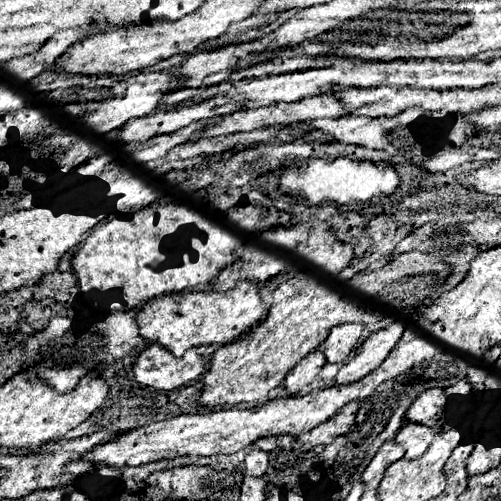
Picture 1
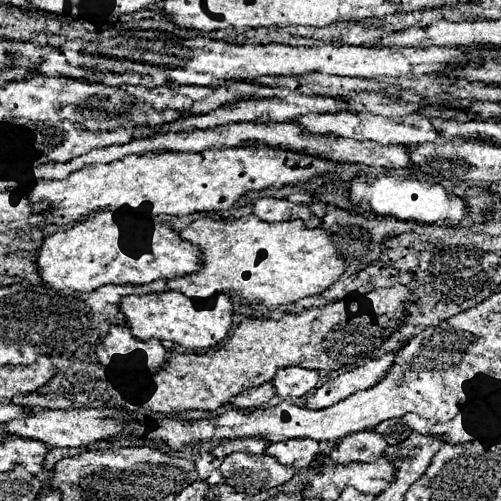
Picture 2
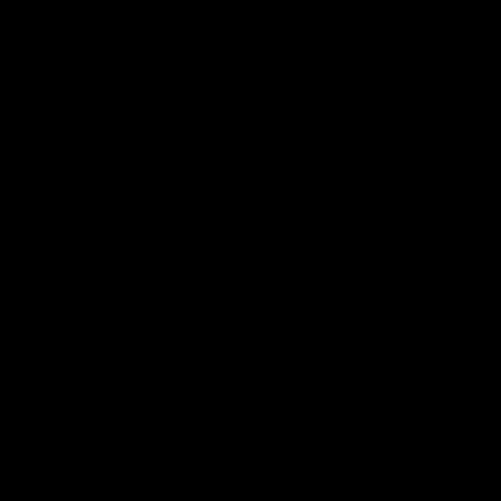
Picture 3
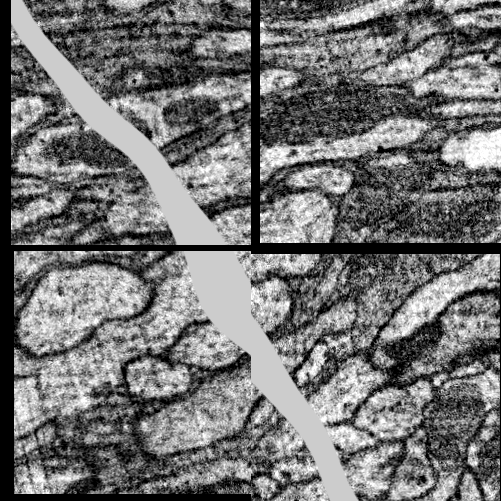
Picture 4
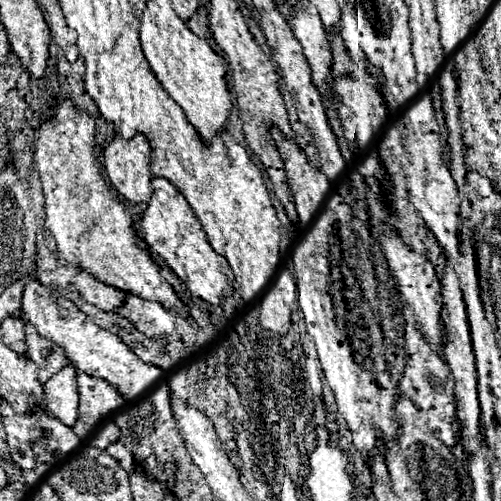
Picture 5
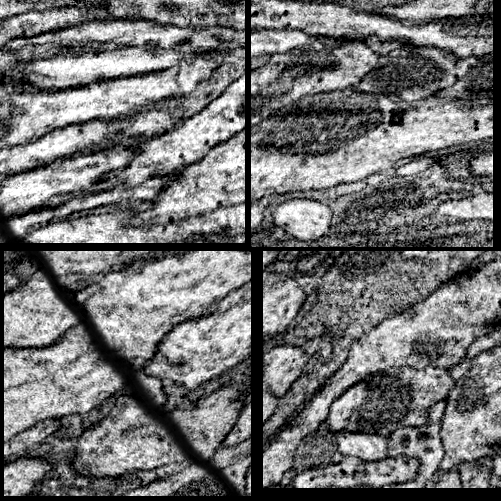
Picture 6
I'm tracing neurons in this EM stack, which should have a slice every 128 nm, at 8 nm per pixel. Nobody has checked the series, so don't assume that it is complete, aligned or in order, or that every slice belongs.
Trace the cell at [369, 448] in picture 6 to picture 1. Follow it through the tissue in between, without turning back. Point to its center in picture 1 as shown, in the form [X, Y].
[341, 424]

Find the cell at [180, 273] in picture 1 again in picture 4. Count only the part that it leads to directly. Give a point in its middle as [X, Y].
[69, 303]

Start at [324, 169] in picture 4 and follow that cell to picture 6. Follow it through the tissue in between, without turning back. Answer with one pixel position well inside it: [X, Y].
[309, 220]

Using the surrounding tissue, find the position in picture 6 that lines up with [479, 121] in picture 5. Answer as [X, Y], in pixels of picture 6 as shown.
[127, 1]

